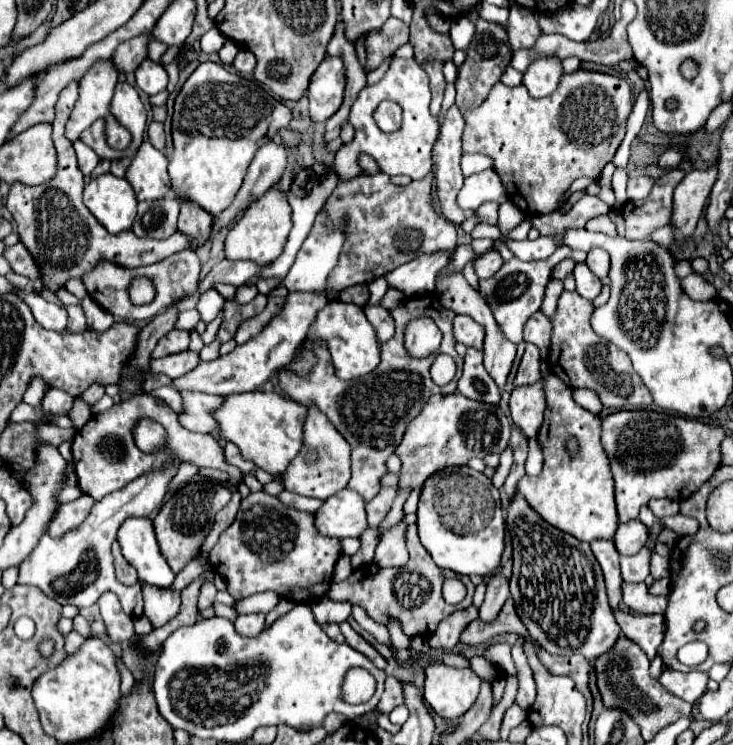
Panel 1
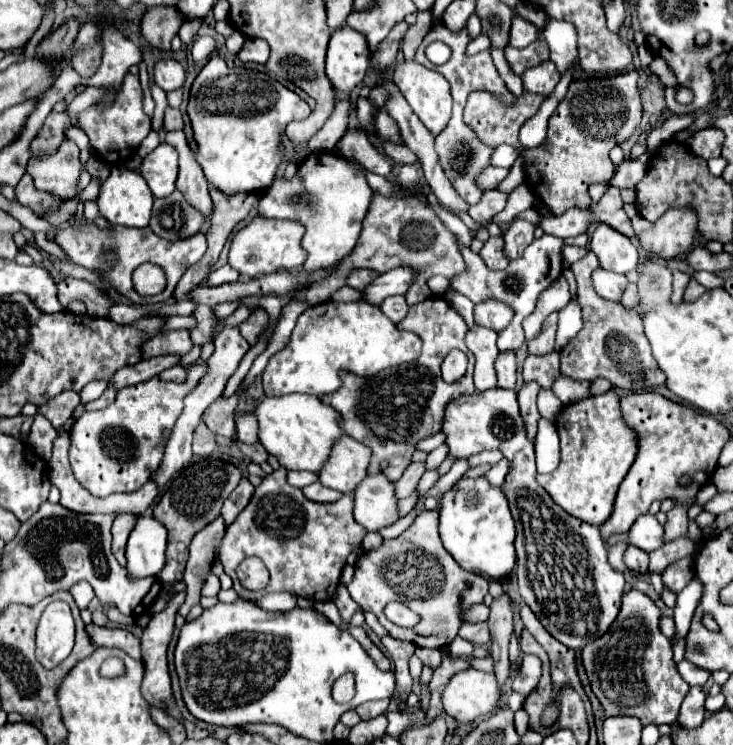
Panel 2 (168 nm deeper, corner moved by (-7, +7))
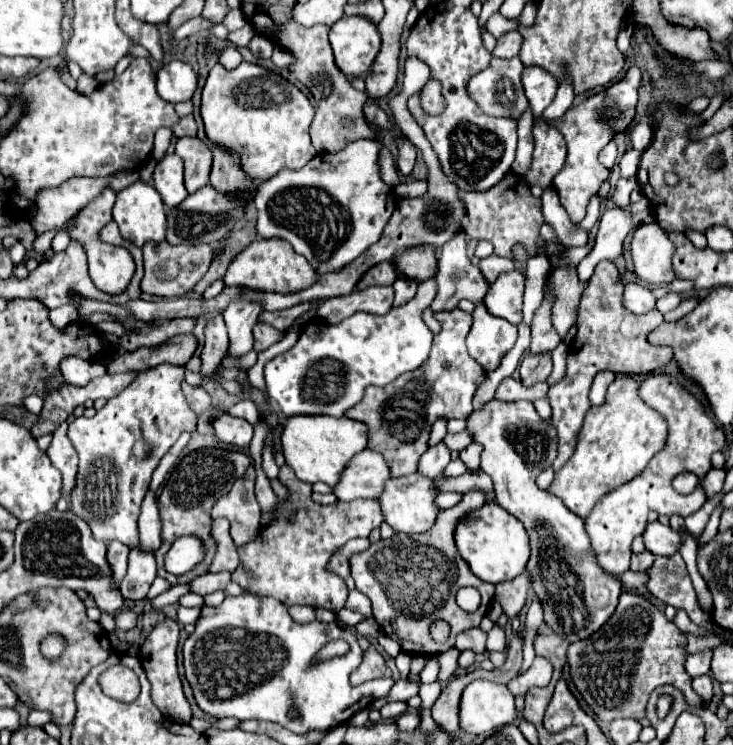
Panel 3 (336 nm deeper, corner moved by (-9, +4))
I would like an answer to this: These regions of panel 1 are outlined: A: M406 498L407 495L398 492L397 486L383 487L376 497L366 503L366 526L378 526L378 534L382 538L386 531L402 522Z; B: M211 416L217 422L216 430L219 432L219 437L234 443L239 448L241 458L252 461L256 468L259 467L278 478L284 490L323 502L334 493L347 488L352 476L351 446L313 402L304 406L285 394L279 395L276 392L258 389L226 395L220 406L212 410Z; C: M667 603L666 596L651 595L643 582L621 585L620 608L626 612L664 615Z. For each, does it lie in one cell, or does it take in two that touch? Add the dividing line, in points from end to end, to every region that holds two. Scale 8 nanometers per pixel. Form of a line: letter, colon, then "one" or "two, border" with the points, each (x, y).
A: two, border (399, 493), (392, 501), (390, 508), (378, 526)
B: two, border (306, 406), (301, 420), (302, 444), (278, 478)
C: one

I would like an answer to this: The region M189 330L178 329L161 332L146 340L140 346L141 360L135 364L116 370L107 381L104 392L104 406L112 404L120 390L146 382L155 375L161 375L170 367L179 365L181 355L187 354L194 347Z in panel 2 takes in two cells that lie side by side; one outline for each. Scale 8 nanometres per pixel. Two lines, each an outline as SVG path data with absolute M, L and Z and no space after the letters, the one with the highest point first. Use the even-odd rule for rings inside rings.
M189 330L160 331L140 346L141 360L158 356L184 355L190 352L194 345Z
M181 355L158 356L151 359L140 360L135 364L123 366L116 370L112 378L107 381L106 391L104 392L104 406L112 404L112 401L119 394L120 390L127 386L135 386L140 382L146 382L155 375L161 375L170 367L179 365Z

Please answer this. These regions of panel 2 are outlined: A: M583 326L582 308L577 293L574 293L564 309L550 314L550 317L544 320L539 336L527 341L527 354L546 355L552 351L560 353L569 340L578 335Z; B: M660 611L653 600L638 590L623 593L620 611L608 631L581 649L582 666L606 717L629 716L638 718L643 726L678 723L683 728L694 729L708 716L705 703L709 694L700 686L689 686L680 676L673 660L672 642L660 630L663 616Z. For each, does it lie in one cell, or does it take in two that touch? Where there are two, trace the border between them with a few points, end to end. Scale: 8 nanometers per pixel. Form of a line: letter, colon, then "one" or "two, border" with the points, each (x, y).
A: two, border (559, 311), (554, 337), (555, 350)
B: two, border (691, 686), (681, 701), (676, 718), (677, 722)

